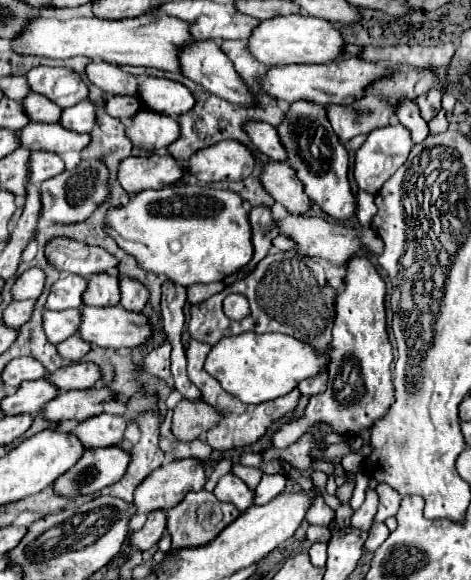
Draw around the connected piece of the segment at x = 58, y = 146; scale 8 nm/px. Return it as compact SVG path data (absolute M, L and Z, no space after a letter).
M29 122L21 132L21 146L29 150L49 150L49 152L69 152L69 150L83 150L91 144L91 134L79 134L61 124L43 124L43 122Z

